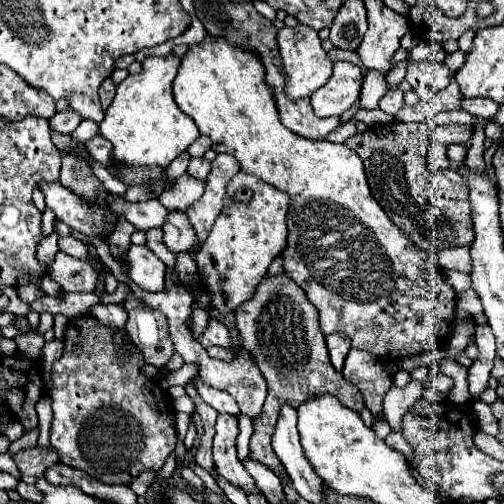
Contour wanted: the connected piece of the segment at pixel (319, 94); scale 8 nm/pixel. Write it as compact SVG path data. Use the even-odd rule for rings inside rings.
M336 62L334 74L326 82L326 86L318 88L310 100L316 116L340 116L346 112L360 96L364 74L358 66L350 62Z

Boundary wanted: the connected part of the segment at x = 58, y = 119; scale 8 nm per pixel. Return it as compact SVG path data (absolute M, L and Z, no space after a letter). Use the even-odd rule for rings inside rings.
M66 108L62 112L56 112L54 118L50 120L50 128L60 132L60 134L72 134L74 128L82 122L82 116L78 116L78 112Z

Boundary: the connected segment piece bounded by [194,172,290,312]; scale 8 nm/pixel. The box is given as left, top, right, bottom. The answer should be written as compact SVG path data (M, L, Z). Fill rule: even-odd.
M238 172L238 176L228 182L226 194L230 204L220 212L206 242L194 256L198 274L210 292L214 292L214 308L220 312L236 310L238 304L246 302L266 276L270 262L286 248L286 214L290 208L290 196L286 196L286 192L278 192L264 180L246 172ZM238 188L252 190L252 198L248 202L238 202Z

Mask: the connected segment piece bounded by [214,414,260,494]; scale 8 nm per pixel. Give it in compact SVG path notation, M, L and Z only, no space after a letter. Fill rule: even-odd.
M218 414L214 436L214 464L232 486L240 488L246 494L258 494L260 490L254 478L236 458L236 436L238 436L236 418L232 418L230 414Z

